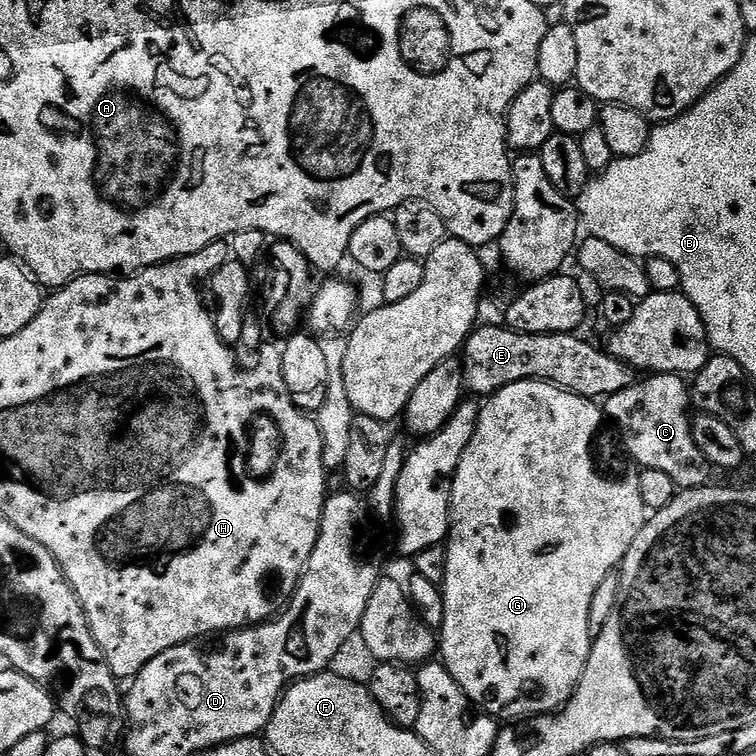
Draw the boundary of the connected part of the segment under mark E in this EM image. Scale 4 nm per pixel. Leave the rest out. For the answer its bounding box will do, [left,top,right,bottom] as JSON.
[462,323,634,401]

